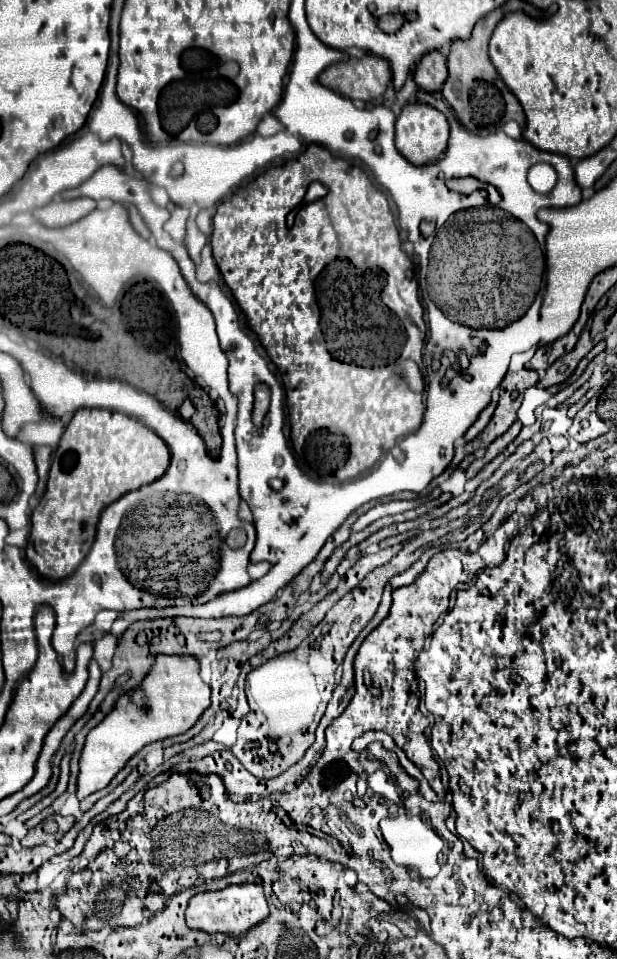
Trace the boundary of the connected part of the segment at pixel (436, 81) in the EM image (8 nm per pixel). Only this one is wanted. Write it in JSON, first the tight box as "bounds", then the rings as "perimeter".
{"bounds":[414,51,448,91],"perimeter":[[[440,51],[426,53],[416,63],[414,69],[414,81],[424,91],[440,91],[446,75],[448,75],[448,65],[446,65],[446,57]]]}

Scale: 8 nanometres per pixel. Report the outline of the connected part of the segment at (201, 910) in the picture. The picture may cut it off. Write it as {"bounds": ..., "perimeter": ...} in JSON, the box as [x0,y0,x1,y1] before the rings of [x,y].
{"bounds":[186,883,268,935],"perimeter":[[[242,883],[242,885],[228,885],[220,891],[202,891],[196,893],[186,907],[186,925],[190,929],[200,929],[206,933],[230,933],[240,935],[246,933],[250,927],[260,923],[268,917],[268,903],[260,885]]]}

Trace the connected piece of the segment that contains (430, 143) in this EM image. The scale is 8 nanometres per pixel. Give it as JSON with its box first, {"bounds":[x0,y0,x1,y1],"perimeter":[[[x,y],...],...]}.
{"bounds":[396,103,450,165],"perimeter":[[[406,103],[402,113],[396,117],[396,147],[414,165],[436,161],[440,153],[446,149],[448,133],[450,127],[444,113],[426,103]]]}

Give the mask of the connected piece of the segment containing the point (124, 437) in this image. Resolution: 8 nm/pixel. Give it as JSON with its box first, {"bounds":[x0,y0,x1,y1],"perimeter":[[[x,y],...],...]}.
{"bounds":[26,409,168,579],"perimeter":[[[78,409],[52,459],[48,489],[32,513],[26,559],[46,579],[68,577],[92,545],[102,509],[124,493],[160,479],[168,465],[168,445],[140,419],[108,409]]]}

